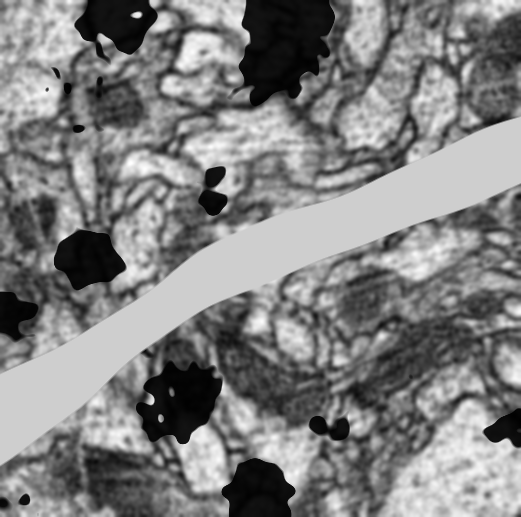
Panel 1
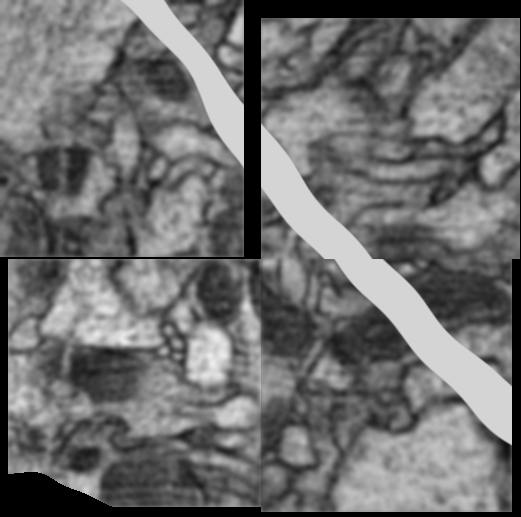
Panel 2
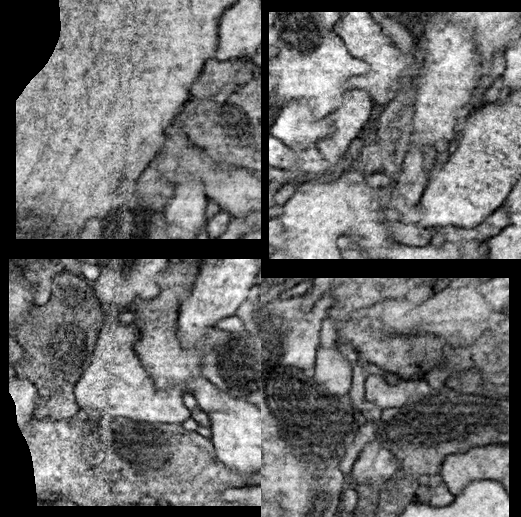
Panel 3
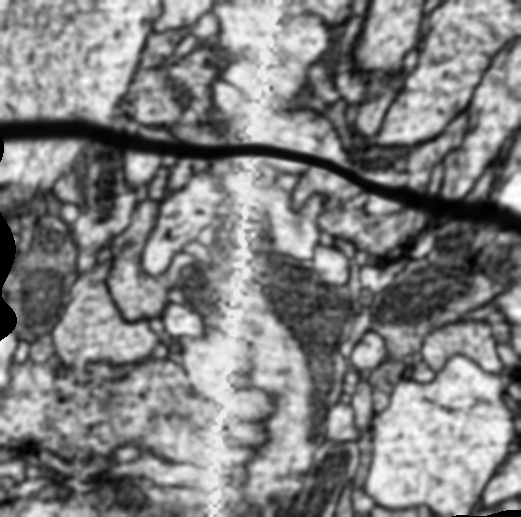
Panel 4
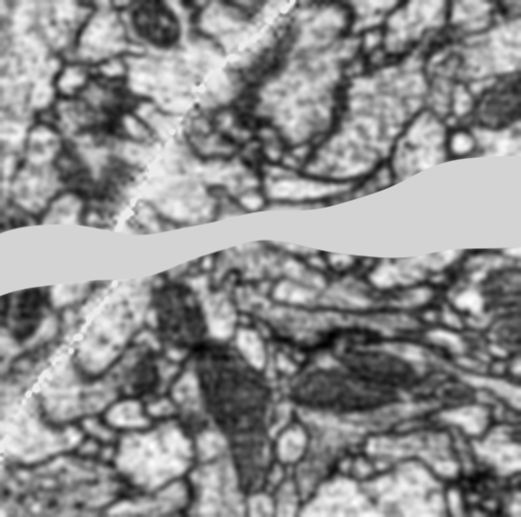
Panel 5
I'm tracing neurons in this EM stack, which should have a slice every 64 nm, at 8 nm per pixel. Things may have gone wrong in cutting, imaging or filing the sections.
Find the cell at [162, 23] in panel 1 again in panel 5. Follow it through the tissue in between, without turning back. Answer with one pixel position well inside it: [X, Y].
[115, 69]

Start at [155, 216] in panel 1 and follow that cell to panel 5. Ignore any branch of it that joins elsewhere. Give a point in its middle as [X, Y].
[121, 314]

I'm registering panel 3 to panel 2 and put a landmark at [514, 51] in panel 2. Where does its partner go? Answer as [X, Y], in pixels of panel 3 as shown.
[512, 142]

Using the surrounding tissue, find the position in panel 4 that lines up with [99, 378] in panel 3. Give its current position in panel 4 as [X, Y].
[75, 318]

